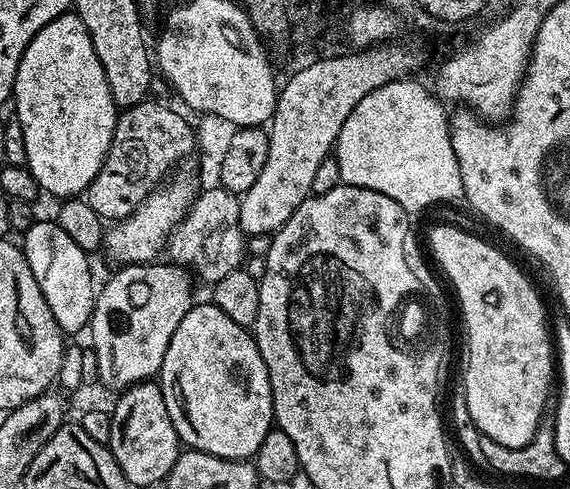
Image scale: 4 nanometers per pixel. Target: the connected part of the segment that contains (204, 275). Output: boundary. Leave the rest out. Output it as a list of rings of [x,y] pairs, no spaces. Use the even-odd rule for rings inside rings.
[[[215,187],[197,196],[196,202],[182,219],[180,226],[168,238],[166,253],[175,264],[184,266],[207,283],[226,279],[230,271],[241,268],[244,262],[246,234],[240,226],[240,197],[229,189]]]

